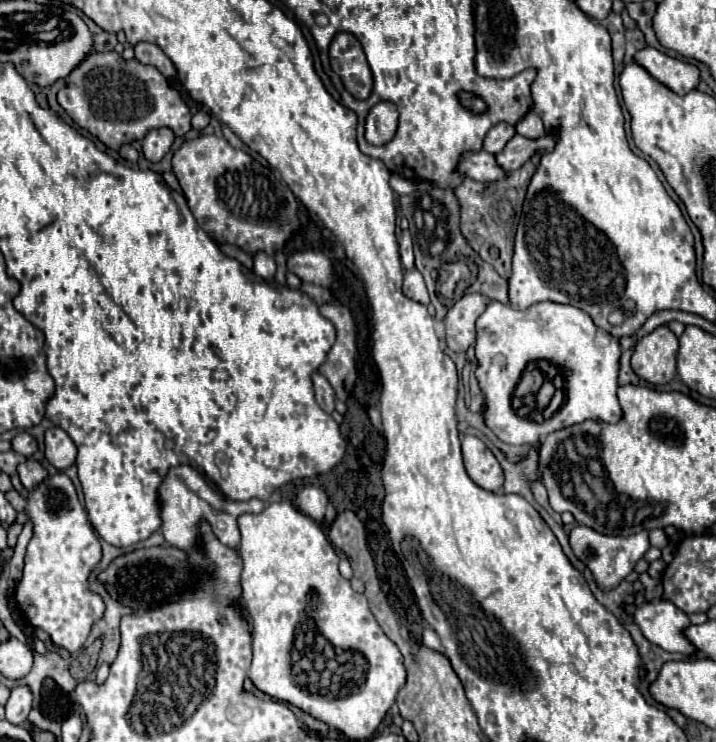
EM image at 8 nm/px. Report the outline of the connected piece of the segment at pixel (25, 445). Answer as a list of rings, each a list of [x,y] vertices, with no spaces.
[[[19,432],[13,440],[11,440],[11,448],[13,452],[21,454],[21,456],[33,456],[37,452],[37,442],[35,438],[31,438],[27,432]]]

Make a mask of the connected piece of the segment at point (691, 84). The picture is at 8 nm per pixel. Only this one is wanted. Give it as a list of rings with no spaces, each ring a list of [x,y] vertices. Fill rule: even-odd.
[[[645,48],[639,50],[635,56],[635,62],[641,64],[655,80],[659,80],[661,84],[665,84],[667,88],[671,88],[675,94],[687,94],[691,90],[695,90],[699,86],[699,68],[689,64],[689,62],[681,62],[677,58],[671,58],[655,48]]]

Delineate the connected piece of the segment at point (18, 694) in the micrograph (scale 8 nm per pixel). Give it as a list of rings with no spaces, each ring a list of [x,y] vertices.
[[[19,682],[13,690],[11,690],[11,696],[5,704],[5,714],[7,714],[7,720],[13,722],[13,724],[23,724],[27,720],[27,714],[31,710],[31,702],[33,702],[33,692],[27,684]]]

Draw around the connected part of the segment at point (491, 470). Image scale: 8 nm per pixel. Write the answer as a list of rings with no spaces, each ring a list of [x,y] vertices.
[[[463,436],[461,446],[469,478],[483,490],[499,492],[503,488],[503,468],[493,452],[477,436]]]

